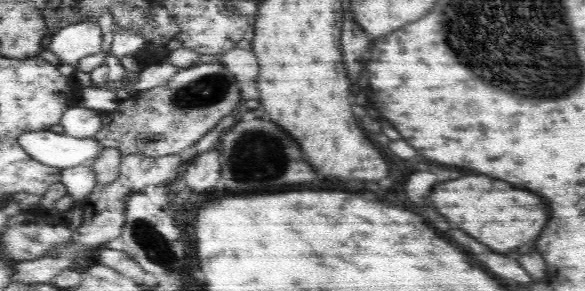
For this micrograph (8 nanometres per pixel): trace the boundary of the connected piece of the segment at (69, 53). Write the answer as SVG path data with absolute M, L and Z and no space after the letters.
M82 21L60 28L51 38L48 51L56 55L58 66L78 65L87 55L99 53L102 29L97 22Z

